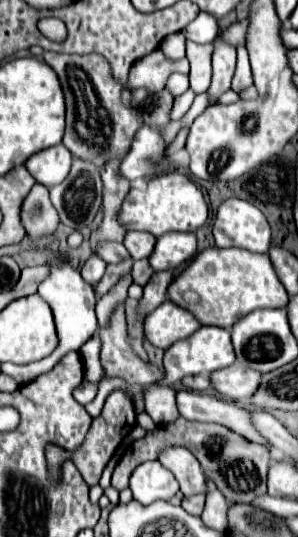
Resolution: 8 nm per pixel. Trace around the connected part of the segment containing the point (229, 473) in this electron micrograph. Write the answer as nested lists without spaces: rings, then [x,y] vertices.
[[[178,417],[172,425],[160,425],[154,431],[146,433],[146,443],[142,449],[142,443],[136,445],[138,449],[134,449],[130,445],[130,449],[124,453],[124,457],[120,459],[120,463],[114,469],[112,475],[112,485],[122,491],[128,487],[128,479],[132,475],[132,471],[144,463],[144,461],[152,461],[158,459],[158,455],[172,445],[180,445],[190,449],[190,453],[200,461],[204,473],[208,479],[212,479],[216,483],[216,487],[222,491],[222,495],[226,497],[226,501],[232,503],[250,503],[254,497],[264,495],[266,493],[266,471],[268,471],[268,461],[270,461],[270,453],[268,449],[264,449],[262,445],[250,443],[244,437],[232,433],[230,429],[216,425],[216,423],[200,423],[200,421],[188,421],[184,417]]]

